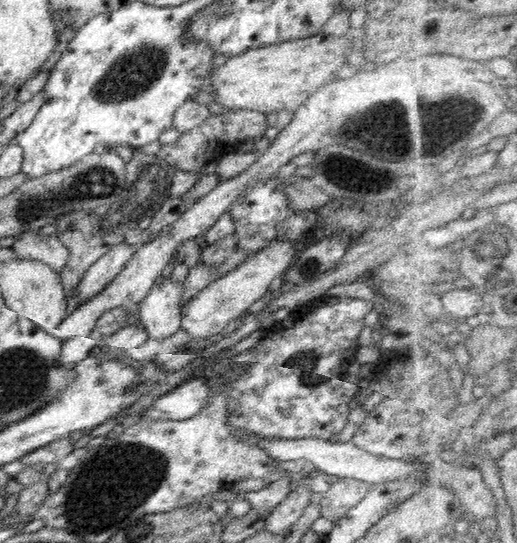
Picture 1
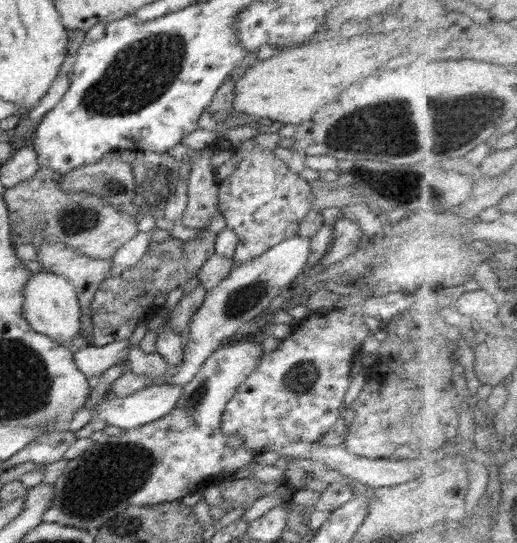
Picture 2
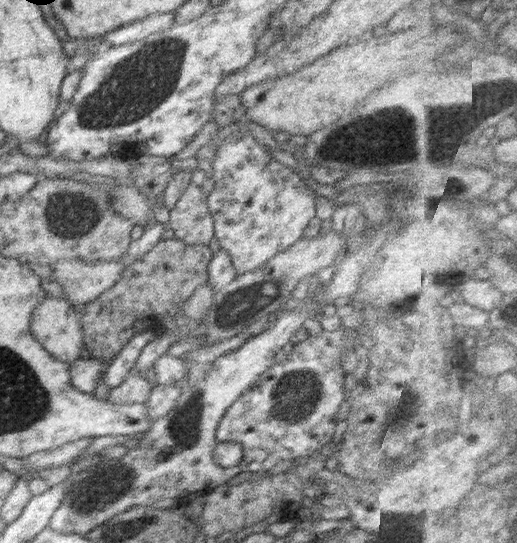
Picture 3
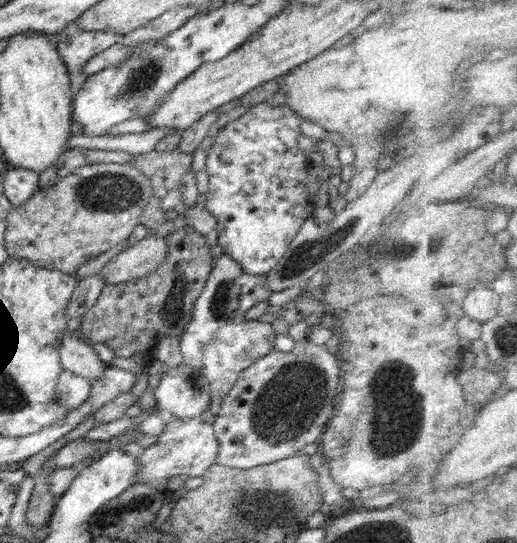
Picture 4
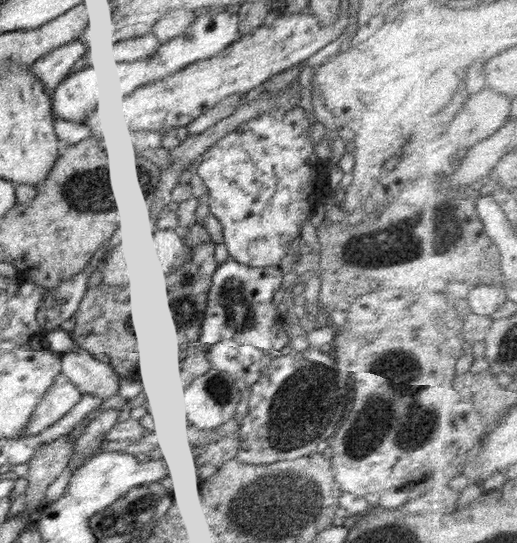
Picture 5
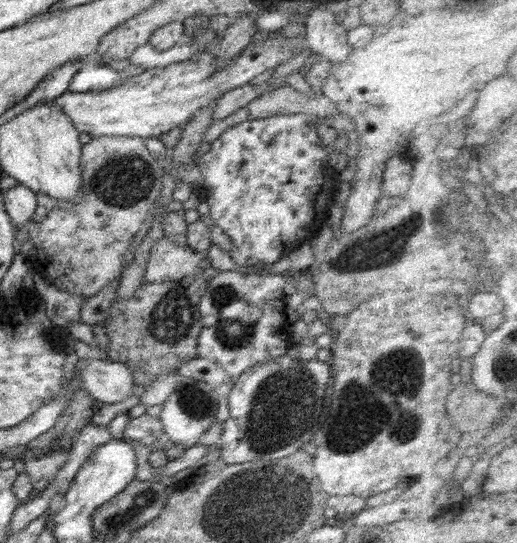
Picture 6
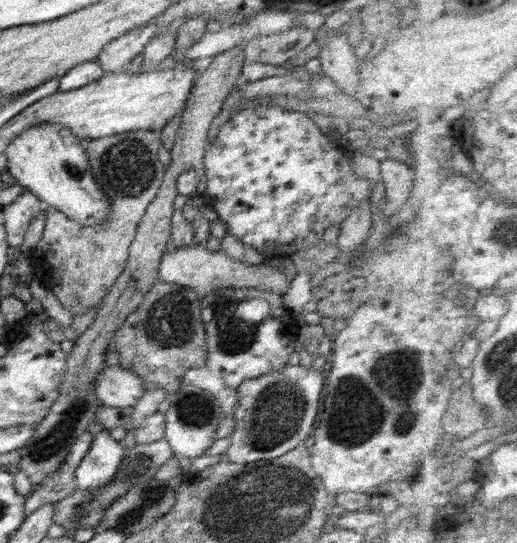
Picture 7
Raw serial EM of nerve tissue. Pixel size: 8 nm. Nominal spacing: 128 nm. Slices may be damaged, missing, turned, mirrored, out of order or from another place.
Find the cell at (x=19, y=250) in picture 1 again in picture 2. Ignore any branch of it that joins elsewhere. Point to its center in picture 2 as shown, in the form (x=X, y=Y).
(x=86, y=274)

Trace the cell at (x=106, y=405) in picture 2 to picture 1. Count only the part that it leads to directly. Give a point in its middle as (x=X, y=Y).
(x=183, y=403)

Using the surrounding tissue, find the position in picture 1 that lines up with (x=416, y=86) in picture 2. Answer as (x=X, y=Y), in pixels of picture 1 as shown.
(x=406, y=83)

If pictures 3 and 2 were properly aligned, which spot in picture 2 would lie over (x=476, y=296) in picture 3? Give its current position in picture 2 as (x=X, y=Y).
(x=474, y=305)

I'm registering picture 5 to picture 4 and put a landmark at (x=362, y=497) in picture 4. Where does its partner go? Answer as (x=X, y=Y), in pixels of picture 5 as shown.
(x=377, y=496)

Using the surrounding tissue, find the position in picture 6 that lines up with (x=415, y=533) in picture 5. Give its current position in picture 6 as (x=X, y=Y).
(x=401, y=533)

